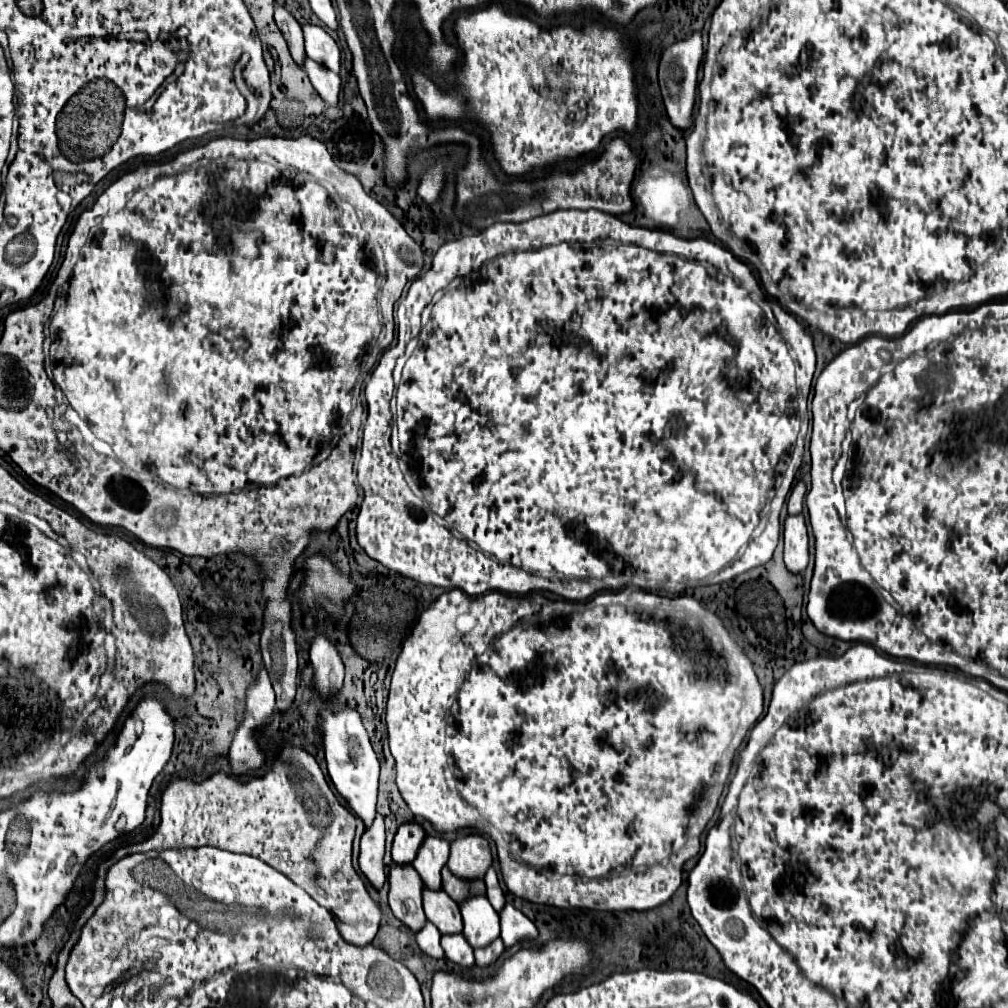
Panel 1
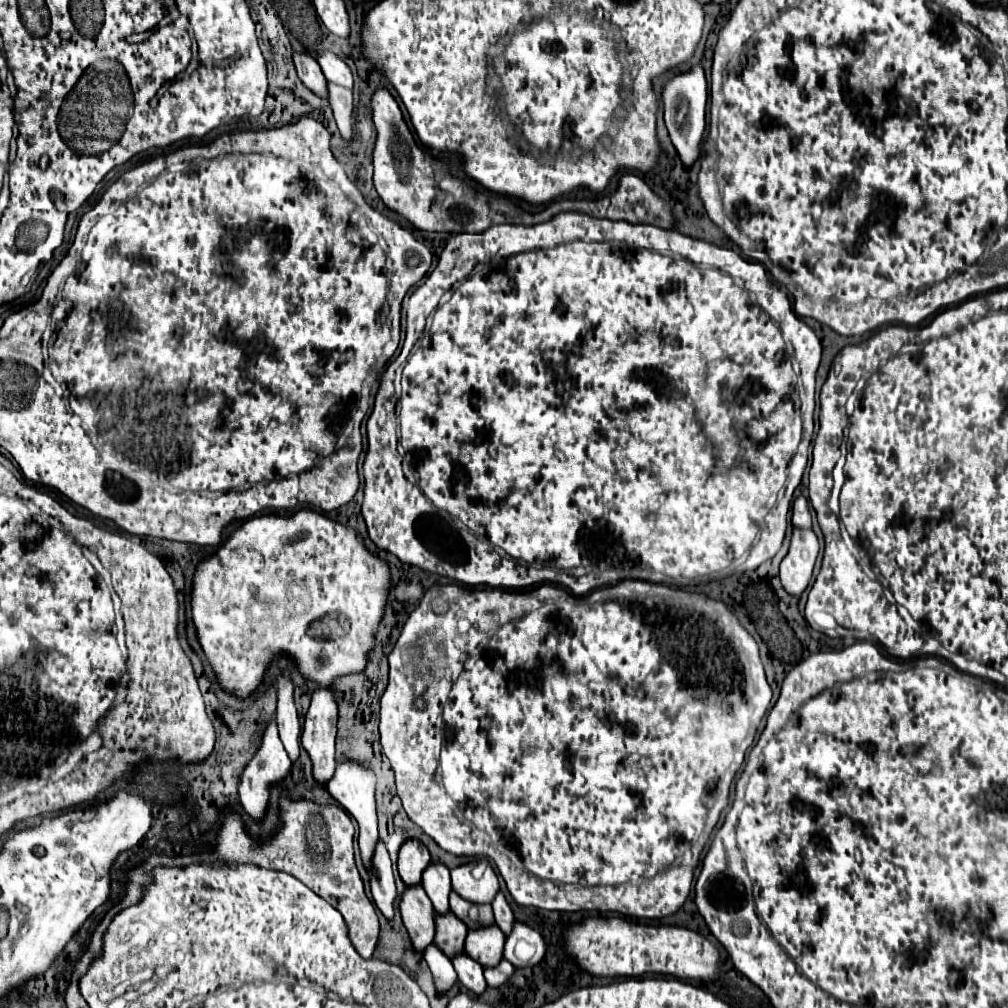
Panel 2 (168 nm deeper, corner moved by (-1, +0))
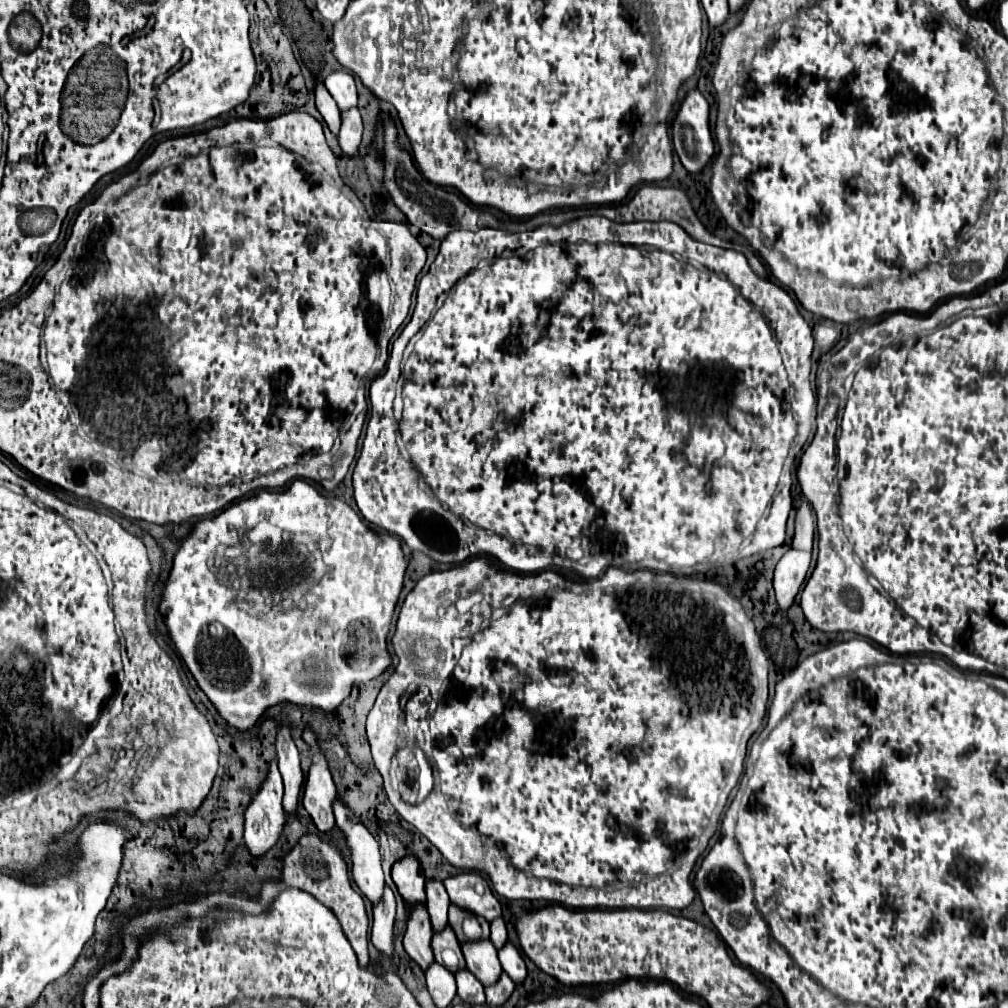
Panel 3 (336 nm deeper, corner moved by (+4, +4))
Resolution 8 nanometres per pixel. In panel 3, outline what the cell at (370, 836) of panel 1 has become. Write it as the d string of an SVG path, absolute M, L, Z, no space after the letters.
M385 885L385 893L379 903L373 907L373 927L371 941L383 953L393 953L393 923L395 923L395 895L389 885Z

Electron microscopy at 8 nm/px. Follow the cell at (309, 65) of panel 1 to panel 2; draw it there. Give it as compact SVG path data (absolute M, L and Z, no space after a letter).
M328 83L328 91L330 91L330 101L328 105L334 111L334 119L338 123L340 135L344 141L350 141L354 131L354 123L352 123L352 111L354 111L354 101L352 101L352 91L338 87L338 85L330 85Z

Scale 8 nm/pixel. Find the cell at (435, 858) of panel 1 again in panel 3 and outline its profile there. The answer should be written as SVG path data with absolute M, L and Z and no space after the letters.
M429 881L425 885L425 893L427 893L425 905L431 917L433 931L443 929L447 925L447 907L449 907L449 895L445 891L443 881Z

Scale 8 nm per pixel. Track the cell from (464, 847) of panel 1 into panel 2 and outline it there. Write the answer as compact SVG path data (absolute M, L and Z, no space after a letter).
M482 858L452 869L452 889L470 903L492 903L500 887L494 869L487 866L487 860Z

